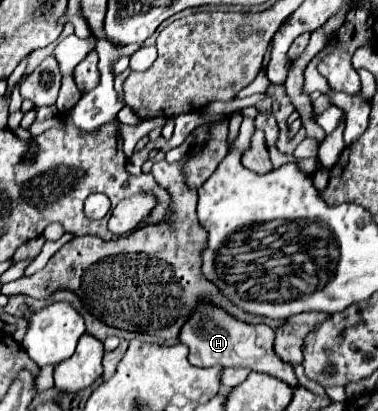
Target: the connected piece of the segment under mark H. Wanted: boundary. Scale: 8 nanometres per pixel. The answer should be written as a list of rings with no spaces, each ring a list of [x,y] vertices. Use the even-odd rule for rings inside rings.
[[[200,305],[192,315],[192,319],[188,319],[188,323],[184,325],[184,333],[180,333],[180,341],[188,345],[190,349],[188,359],[196,367],[212,367],[212,365],[244,367],[250,371],[258,371],[282,379],[292,387],[298,385],[294,377],[294,369],[282,363],[274,353],[274,329],[270,329],[268,325],[240,323],[218,307]]]

